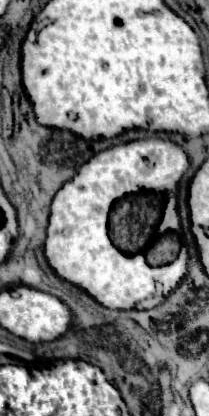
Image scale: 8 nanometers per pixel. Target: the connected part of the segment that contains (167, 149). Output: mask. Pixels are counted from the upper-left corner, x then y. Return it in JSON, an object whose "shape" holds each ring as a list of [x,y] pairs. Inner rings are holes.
{"shape":[[[160,138],[134,140],[92,156],[92,160],[88,160],[88,164],[84,164],[84,168],[80,168],[80,172],[72,180],[68,180],[52,200],[48,238],[44,246],[44,256],[50,268],[66,282],[86,290],[94,300],[98,300],[106,308],[148,310],[158,306],[186,276],[188,254],[182,252],[172,264],[158,268],[152,268],[146,262],[144,254],[162,234],[180,232],[176,186],[186,168],[186,152],[178,144]],[[126,194],[144,194],[144,200],[120,200]]]}

